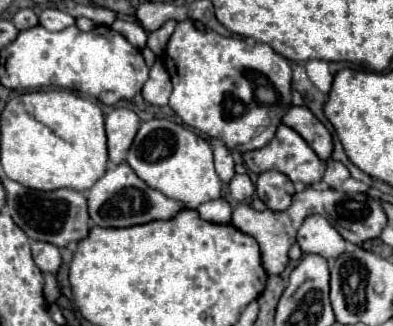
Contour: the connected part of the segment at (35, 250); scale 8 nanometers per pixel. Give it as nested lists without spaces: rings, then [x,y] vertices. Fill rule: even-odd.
[[[32,242],[32,258],[42,272],[52,272],[52,274],[56,274],[62,262],[60,248],[50,242]]]

